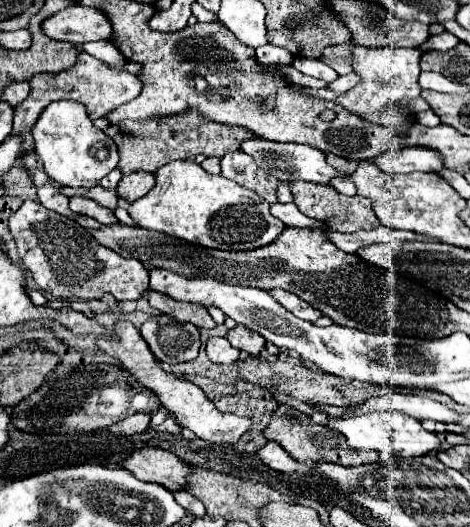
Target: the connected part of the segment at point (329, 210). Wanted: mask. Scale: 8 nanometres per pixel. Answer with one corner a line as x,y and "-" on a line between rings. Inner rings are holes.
309,181
291,183
291,193
293,193
295,205
299,207
301,213
323,221
333,231
353,233
353,231
359,231
359,229
375,229
375,227
381,225
379,217
375,215
367,197
361,197
361,195
349,197
349,195
339,193
333,185
319,185
319,183
309,183

